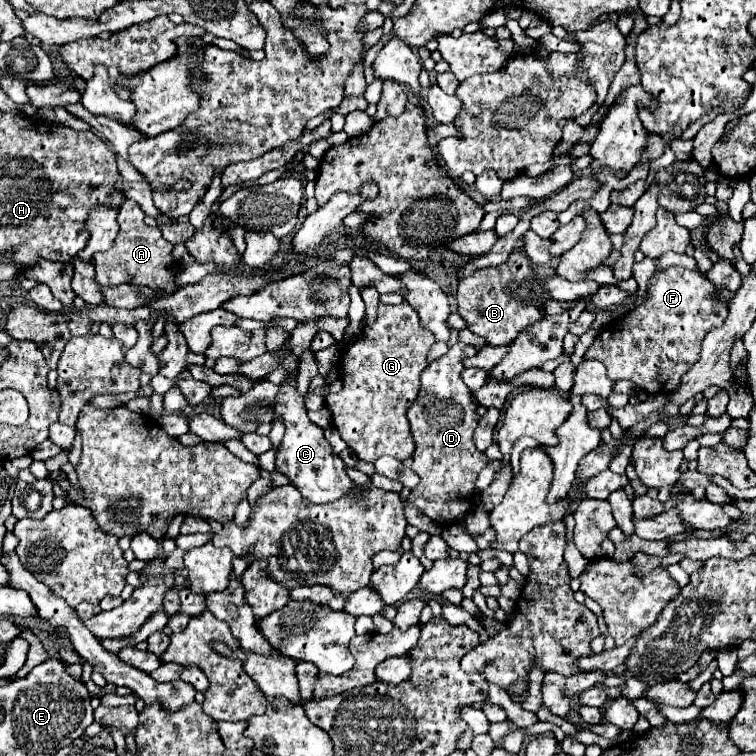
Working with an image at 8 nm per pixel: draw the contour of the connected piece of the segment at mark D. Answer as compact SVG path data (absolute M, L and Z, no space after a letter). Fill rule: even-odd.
M459 341L449 347L441 359L433 361L421 373L419 397L407 411L411 435L417 445L411 469L421 477L419 485L411 489L409 501L441 527L451 525L455 519L471 511L475 503L475 479L487 465L487 457L477 451L473 443L473 431L479 421L477 403L473 403L473 395L461 379L463 357L471 357L475 353L475 347Z

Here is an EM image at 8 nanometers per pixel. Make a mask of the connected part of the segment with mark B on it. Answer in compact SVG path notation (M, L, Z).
M513 251L505 263L497 267L479 269L459 283L459 293L457 293L459 315L469 323L469 329L475 335L487 339L487 345L509 345L525 327L529 327L529 323L541 319L537 301L519 299L507 289L513 283L527 283L531 273L533 269L529 265L525 251Z

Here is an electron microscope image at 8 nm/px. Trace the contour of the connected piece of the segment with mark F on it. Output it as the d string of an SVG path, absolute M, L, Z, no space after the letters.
M669 267L669 269L665 269L663 273L655 273L655 275L649 279L649 295L651 295L651 299L647 299L645 303L641 303L641 305L635 307L633 311L625 313L621 319L615 319L615 321L609 325L609 329L605 329L605 335L603 335L603 337L599 335L599 337L593 341L593 345L587 349L584 358L603 361L603 365L607 367L607 375L609 375L609 379L613 379L613 381L627 379L627 381L631 381L633 385L637 385L639 389L643 389L643 391L647 391L647 393L653 393L653 395L659 395L659 393L673 393L673 391L679 387L681 377L699 361L699 357L701 357L701 343L703 343L705 335L709 333L711 327L717 327L717 325L723 323L723 319L725 319L727 313L729 313L729 305L723 303L723 301L719 301L719 297L715 295L715 285L713 285L703 273L691 271L691 269L683 269L683 267Z

